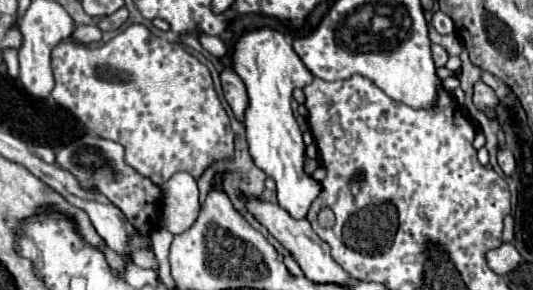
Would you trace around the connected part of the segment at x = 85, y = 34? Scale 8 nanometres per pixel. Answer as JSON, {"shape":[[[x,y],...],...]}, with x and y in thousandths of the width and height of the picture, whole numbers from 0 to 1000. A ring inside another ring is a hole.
{"shape":[[[143,83],[135,124],[135,138],[150,138],[150,145],[188,145],[191,138],[191,110],[184,90],[154,90]]]}

